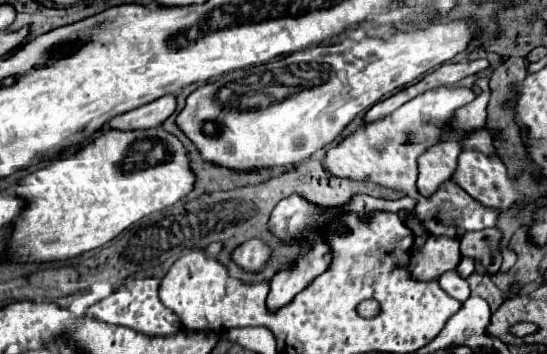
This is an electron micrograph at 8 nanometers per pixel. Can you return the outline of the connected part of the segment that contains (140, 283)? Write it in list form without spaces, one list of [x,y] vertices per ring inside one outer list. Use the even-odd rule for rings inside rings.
[[[157,279],[129,281],[123,287],[119,287],[115,293],[111,293],[107,299],[91,305],[87,313],[93,315],[95,319],[105,321],[105,323],[125,325],[125,327],[129,327],[133,331],[139,331],[143,335],[171,335],[171,333],[181,329],[181,323],[179,323],[177,315],[159,301],[157,289],[159,289],[159,281]]]

